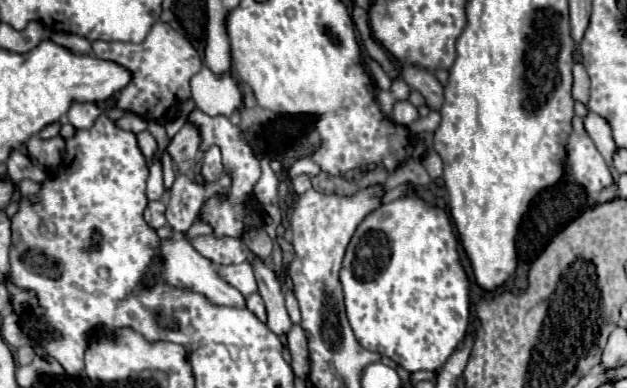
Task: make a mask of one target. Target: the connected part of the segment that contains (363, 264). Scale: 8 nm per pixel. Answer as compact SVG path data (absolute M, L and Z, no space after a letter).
M407 194L373 210L355 230L341 268L345 310L355 338L367 350L391 358L407 372L443 368L465 338L469 326L469 274L463 266L459 240L445 210Z

